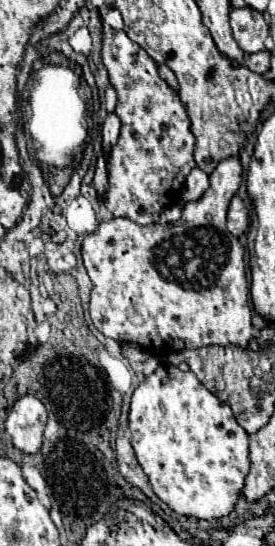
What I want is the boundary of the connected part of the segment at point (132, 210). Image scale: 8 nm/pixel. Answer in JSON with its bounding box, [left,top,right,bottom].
[102,27,196,225]

